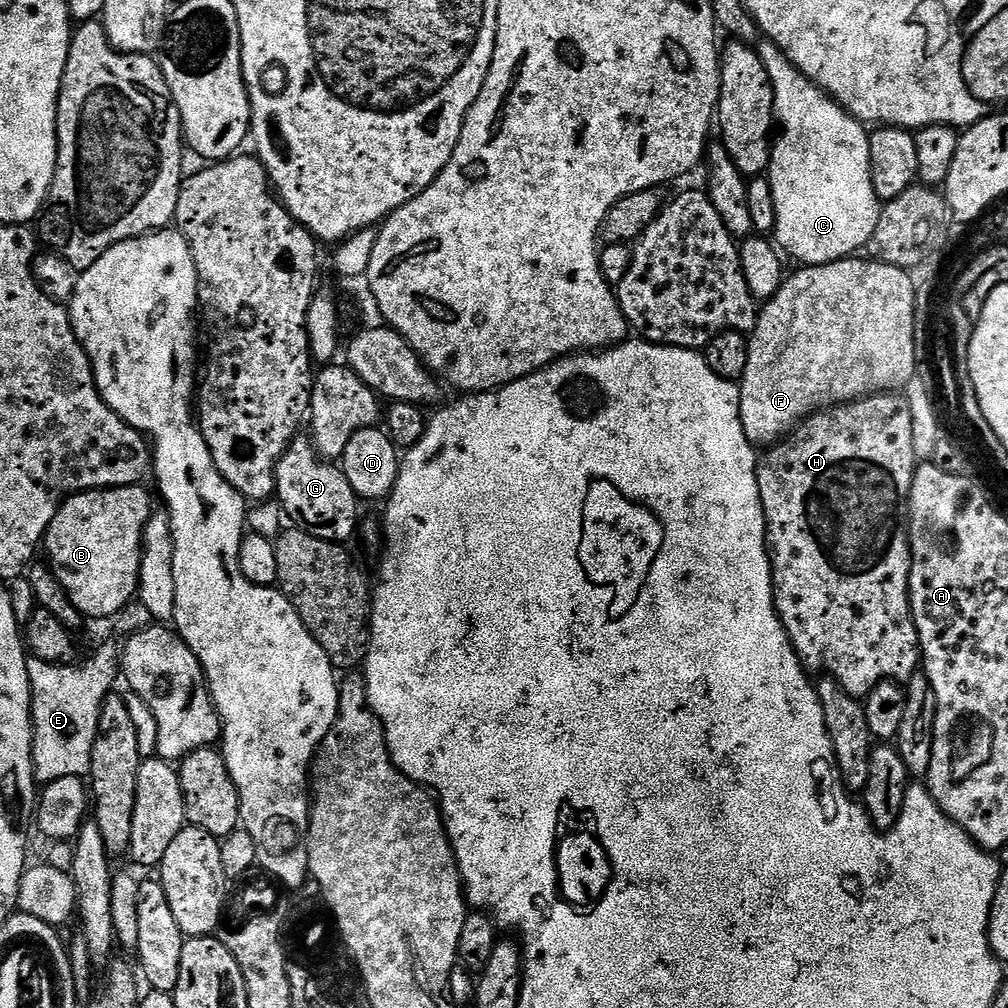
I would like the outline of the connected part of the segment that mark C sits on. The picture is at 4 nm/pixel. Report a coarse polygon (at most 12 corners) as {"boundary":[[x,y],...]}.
{"boundary":[[771,40],[775,243],[804,266],[867,249],[869,129]]}

